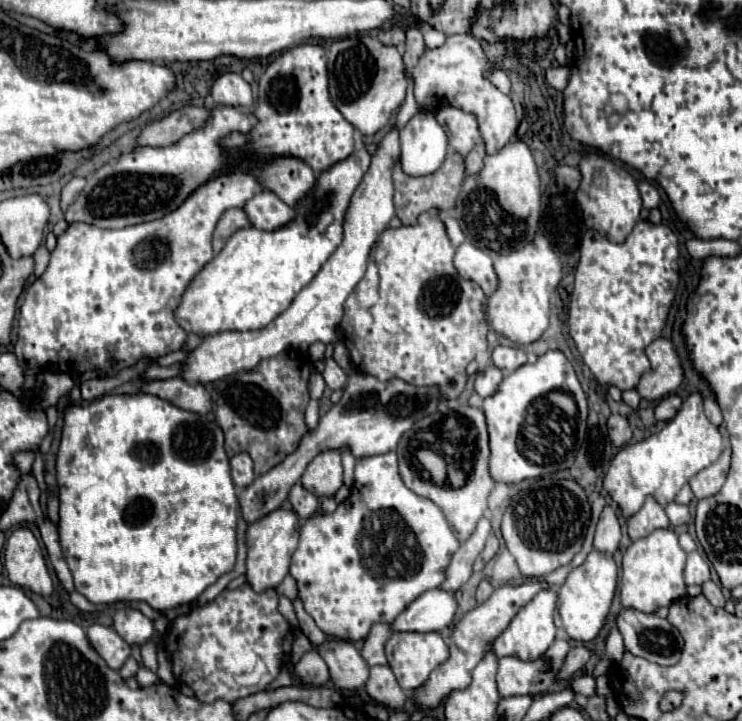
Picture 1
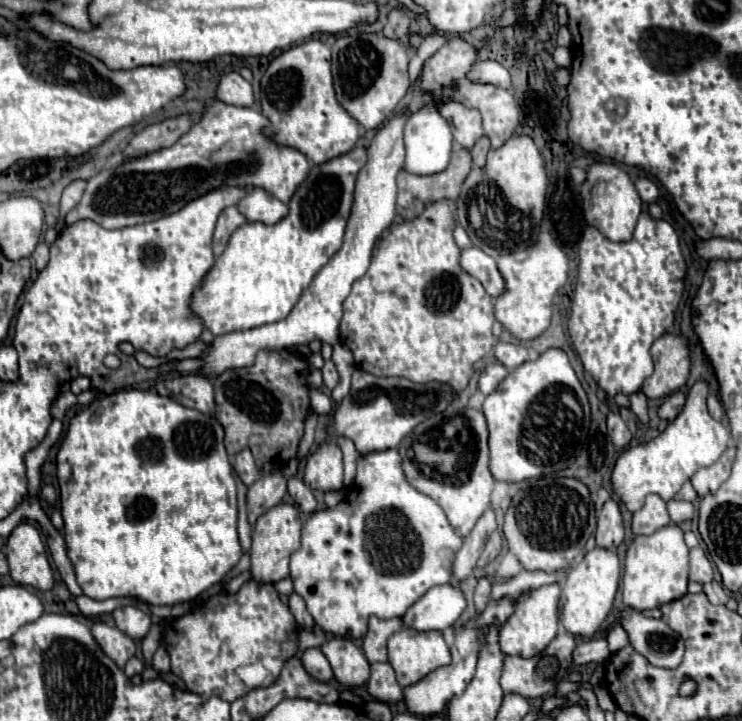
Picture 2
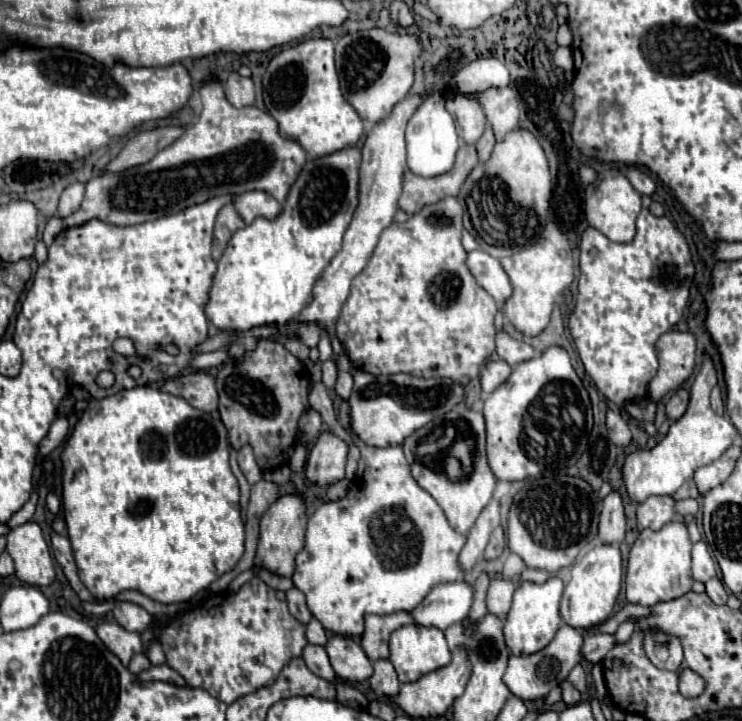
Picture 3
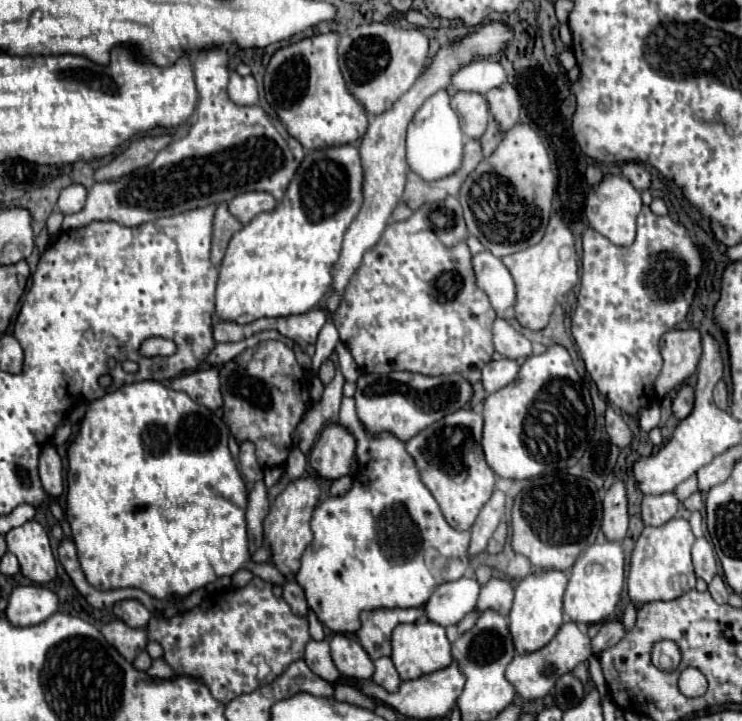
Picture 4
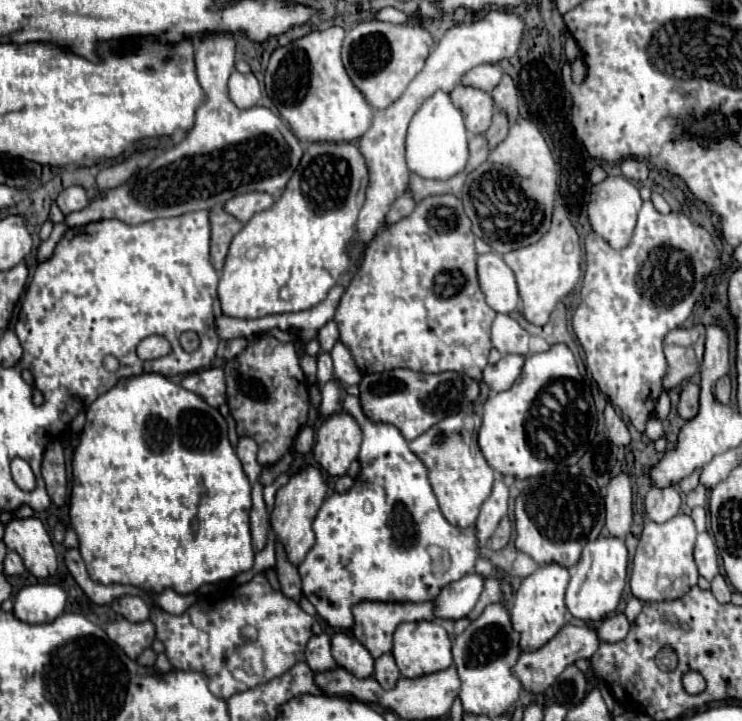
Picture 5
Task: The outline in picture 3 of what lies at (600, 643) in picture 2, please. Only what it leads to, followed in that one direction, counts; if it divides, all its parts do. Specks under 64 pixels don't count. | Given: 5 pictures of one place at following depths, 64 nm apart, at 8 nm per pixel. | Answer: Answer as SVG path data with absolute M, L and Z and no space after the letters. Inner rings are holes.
M588 634L582 644L582 658L592 664L602 664L604 656L614 648L614 636L610 634Z

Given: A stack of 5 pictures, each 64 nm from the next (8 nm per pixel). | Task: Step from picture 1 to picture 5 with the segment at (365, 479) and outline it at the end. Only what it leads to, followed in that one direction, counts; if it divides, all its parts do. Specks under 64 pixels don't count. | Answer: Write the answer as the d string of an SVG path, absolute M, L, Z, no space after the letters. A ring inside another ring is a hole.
M346 396L342 410L352 416L362 428L362 448L358 454L360 474L356 484L344 494L332 494L320 506L312 530L316 542L298 566L302 578L302 592L316 608L318 616L332 628L350 630L354 626L352 608L360 602L426 602L434 600L438 592L474 570L478 558L476 530L456 528L442 516L436 496L428 484L428 472L420 458L408 448L392 424L372 424L360 410L358 396Z

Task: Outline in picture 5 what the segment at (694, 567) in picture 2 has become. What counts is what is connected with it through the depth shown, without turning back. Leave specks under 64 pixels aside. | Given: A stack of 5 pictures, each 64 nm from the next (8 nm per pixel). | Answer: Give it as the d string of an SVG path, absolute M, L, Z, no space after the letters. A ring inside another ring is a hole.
M707 531L698 536L696 548L694 548L694 560L698 566L698 574L704 576L706 580L712 580L718 574L718 554L712 536Z

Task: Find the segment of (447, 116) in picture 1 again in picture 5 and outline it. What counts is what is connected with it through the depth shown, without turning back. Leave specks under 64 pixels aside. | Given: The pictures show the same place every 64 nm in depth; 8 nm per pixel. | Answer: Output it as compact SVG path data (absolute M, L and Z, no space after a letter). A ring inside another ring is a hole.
M456 86L450 92L450 98L452 98L454 106L462 112L468 132L484 134L488 130L488 124L494 114L492 96L488 92L482 92L476 88L466 88L466 86Z

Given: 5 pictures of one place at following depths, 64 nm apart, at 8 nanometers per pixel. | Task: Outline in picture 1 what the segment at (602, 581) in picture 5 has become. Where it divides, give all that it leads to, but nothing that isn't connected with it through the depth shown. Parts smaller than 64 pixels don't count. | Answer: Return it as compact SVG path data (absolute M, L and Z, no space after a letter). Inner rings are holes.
M596 550L588 554L582 566L574 568L568 574L566 582L558 588L558 614L560 614L560 626L564 628L570 640L590 642L598 636L616 592L616 578L618 578L618 568L612 556L600 554Z

